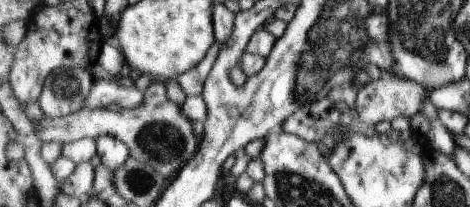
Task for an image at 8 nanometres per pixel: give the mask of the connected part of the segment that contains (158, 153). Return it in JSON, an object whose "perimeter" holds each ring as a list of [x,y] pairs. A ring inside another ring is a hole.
{"perimeter":[[[153,81],[145,92],[145,101],[137,109],[121,109],[110,111],[109,109],[85,109],[63,117],[47,117],[39,124],[30,121],[35,128],[35,133],[44,142],[69,143],[83,138],[97,139],[103,135],[115,135],[129,148],[130,154],[142,162],[152,165],[168,181],[177,177],[180,169],[188,162],[198,150],[200,142],[193,133],[193,122],[187,117],[182,107],[167,98],[165,82]]]}

